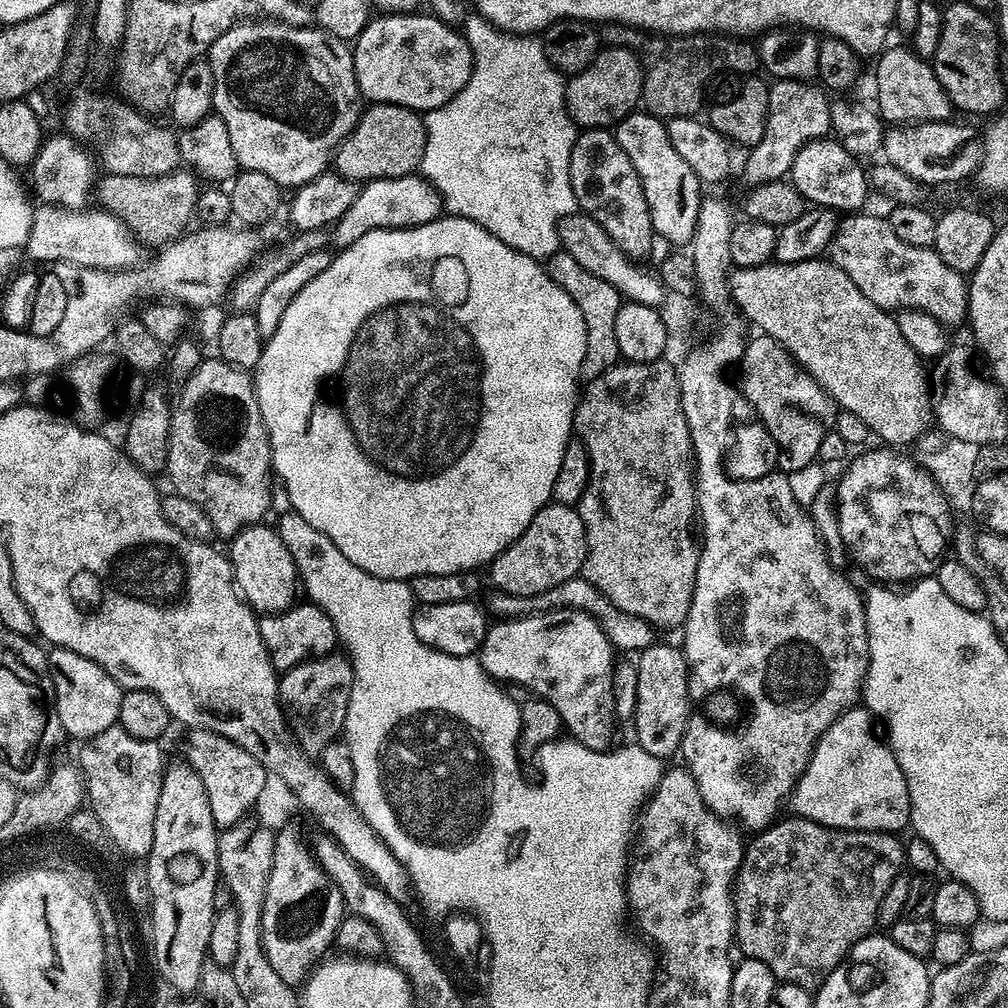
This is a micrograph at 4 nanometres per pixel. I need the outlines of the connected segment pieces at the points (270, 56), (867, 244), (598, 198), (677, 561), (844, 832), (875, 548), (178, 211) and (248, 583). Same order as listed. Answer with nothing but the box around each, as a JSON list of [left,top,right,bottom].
[[206,22,362,190],[830,214,968,330],[570,128,654,261],[574,358,699,630],[732,814,905,993],[836,446,954,582],[94,171,198,250],[230,522,298,614]]

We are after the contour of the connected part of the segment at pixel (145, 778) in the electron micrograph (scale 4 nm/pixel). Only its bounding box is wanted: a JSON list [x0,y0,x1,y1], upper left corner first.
[78,726,166,858]

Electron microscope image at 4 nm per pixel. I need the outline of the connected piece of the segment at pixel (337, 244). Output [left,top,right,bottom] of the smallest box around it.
[330,175,442,250]

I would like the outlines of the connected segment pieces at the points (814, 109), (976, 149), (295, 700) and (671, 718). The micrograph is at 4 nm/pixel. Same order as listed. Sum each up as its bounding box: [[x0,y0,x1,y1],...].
[[742,80,830,188],[883,120,982,186],[276,654,352,757],[631,642,690,762]]

